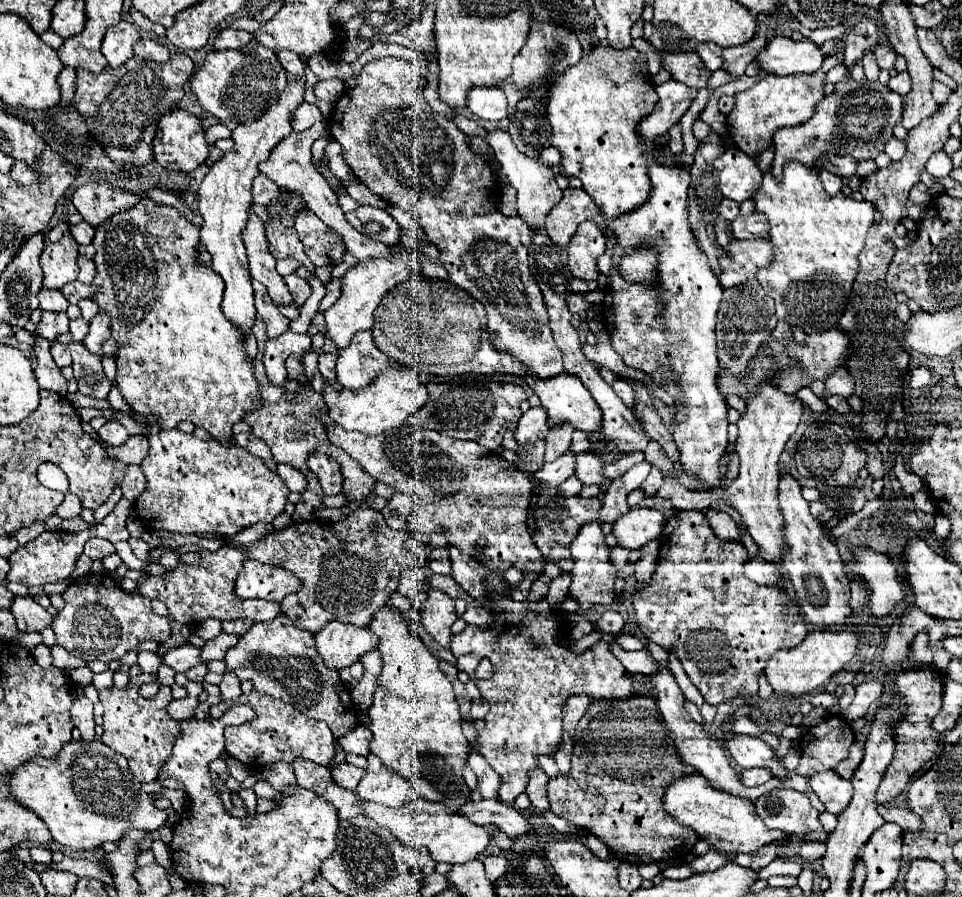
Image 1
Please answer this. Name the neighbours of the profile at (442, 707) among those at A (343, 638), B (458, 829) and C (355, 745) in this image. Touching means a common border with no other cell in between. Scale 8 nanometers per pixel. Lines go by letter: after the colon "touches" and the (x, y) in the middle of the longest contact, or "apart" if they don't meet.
A: touches (374, 634)
B: touches (434, 802)
C: touches (372, 738)

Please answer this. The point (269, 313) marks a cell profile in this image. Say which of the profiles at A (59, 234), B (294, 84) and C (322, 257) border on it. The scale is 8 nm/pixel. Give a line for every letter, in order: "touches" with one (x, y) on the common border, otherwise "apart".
A: apart
B: touches (254, 297)
C: apart

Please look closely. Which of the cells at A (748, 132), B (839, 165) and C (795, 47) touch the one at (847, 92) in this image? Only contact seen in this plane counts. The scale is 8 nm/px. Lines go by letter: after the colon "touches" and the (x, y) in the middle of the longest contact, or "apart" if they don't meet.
A: touches (797, 124)
B: touches (837, 155)
C: apart

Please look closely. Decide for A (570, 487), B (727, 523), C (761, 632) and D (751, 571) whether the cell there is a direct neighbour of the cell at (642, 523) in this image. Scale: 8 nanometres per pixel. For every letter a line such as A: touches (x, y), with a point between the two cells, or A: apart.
A: apart
B: apart
C: touches (662, 529)
D: apart

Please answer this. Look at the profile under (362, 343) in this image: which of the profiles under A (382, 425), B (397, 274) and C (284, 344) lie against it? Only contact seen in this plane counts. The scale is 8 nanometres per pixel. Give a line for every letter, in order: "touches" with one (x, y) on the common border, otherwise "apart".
A: touches (373, 380)
B: touches (353, 337)
C: apart

